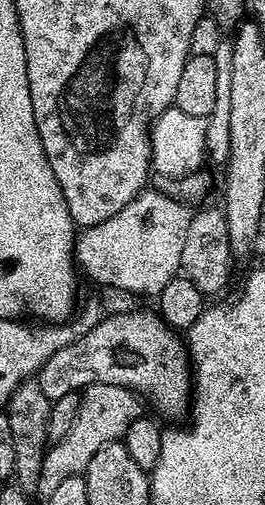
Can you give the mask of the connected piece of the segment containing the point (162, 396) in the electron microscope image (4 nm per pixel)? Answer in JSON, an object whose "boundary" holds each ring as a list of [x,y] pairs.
{"boundary":[[[122,310],[104,316],[95,328],[49,356],[35,376],[41,393],[52,402],[91,384],[107,383],[145,395],[167,417],[184,416],[193,393],[188,346],[156,312],[137,310]]]}

